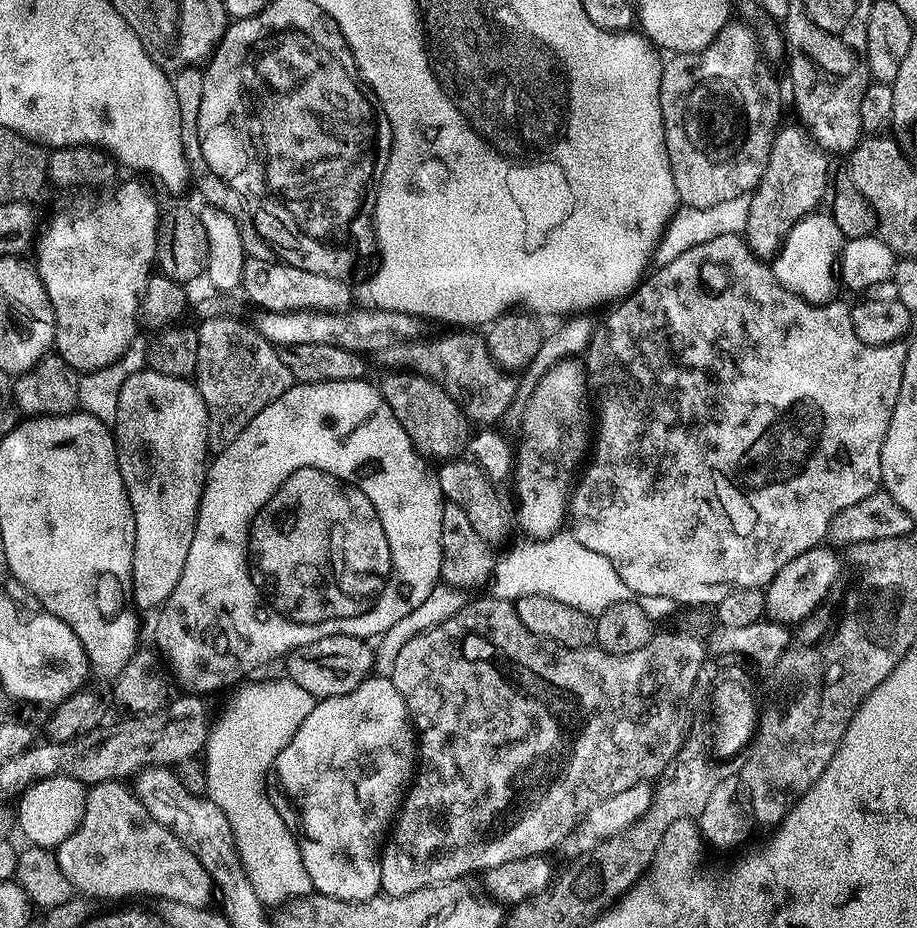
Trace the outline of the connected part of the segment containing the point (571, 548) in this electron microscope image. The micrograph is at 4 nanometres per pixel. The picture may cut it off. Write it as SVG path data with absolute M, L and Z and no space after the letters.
M557 534L546 540L524 543L528 544L518 545L509 556L501 555L496 561L490 592L499 600L514 602L526 598L526 594L542 594L558 598L558 602L566 602L576 610L599 614L618 602L633 599L630 586L618 578L618 570L602 554L594 554L594 550L582 546L572 535Z

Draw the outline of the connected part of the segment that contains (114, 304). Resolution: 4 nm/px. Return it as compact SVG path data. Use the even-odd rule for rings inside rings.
M124 184L116 192L113 200L108 200L105 204L97 206L93 212L88 212L85 216L76 216L71 220L68 216L56 216L52 220L52 225L48 229L43 229L42 235L38 240L38 247L35 249L36 260L34 267L40 273L40 281L46 286L46 294L52 303L54 318L56 319L56 343L54 345L55 355L61 356L71 368L78 373L93 372L102 366L110 366L128 348L133 347L138 329L139 297L146 286L149 276L153 275L154 265L156 264L156 231L160 229L160 218L162 208L156 205L156 200L140 184Z

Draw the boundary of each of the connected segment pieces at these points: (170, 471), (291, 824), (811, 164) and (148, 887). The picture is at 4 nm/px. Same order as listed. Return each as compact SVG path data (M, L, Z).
M141 370L130 374L126 382L122 382L122 394L118 394L118 414L114 425L116 438L116 453L118 454L118 466L122 474L122 482L126 486L126 494L130 498L130 506L134 510L134 562L132 563L131 599L140 608L159 609L174 594L174 586L178 586L178 578L182 578L182 566L186 566L186 554L190 554L190 542L194 542L194 530L196 519L200 509L200 499L204 493L206 479L206 465L210 460L208 450L208 407L202 398L202 394L196 389L191 379L183 376L171 376L169 372L153 372Z
M375 674L348 694L317 700L268 771L268 796L292 832L319 895L369 900L380 892L380 854L412 783L418 740L391 678Z
M784 126L777 131L770 150L770 162L750 198L750 214L742 233L744 241L748 244L748 248L753 255L765 262L775 260L780 252L780 247L784 245L786 234L790 234L792 227L803 216L808 216L821 207L820 199L823 196L825 199L830 188L830 172L828 176L829 157L812 143L803 127L795 127L787 128L787 126Z
M107 780L87 789L84 819L74 833L60 843L56 852L64 876L72 881L79 893L88 898L98 896L112 900L118 896L142 894L186 902L186 906L209 907L213 903L214 883L202 862L198 862L198 858L194 858L194 854L182 846L180 839L169 828L162 826L150 815L135 791L126 785L119 780Z

